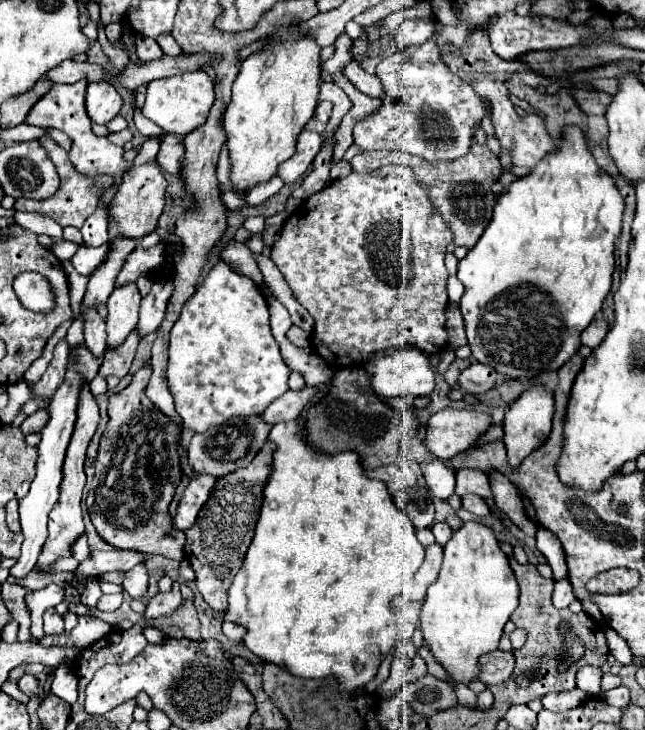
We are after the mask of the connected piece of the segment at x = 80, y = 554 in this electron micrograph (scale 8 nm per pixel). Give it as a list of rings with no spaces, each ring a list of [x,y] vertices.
[[[85,533],[81,535],[81,539],[77,539],[77,543],[73,543],[73,557],[83,561],[91,555],[91,550],[88,546],[88,540]]]

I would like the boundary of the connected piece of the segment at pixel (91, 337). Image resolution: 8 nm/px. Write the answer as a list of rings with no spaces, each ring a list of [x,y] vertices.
[[[97,311],[85,313],[85,345],[99,359],[105,353],[105,321],[97,315]]]

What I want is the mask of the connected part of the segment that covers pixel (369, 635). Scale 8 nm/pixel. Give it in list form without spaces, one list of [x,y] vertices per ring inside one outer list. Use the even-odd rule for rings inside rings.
[[[293,419],[287,423],[277,423],[277,425],[273,425],[273,429],[269,433],[267,441],[271,441],[275,445],[273,469],[271,469],[271,477],[265,485],[265,501],[263,501],[261,515],[257,521],[255,537],[247,549],[243,567],[235,575],[233,587],[229,589],[229,611],[227,611],[225,619],[239,623],[247,629],[247,637],[243,639],[243,643],[249,651],[259,655],[261,659],[287,667],[297,677],[323,679],[323,677],[335,675],[341,683],[341,689],[351,691],[353,687],[357,689],[357,687],[373,681],[377,675],[379,663],[391,651],[391,647],[397,645],[395,627],[391,627],[391,621],[393,621],[391,601],[401,591],[403,581],[413,579],[413,575],[421,567],[423,545],[415,537],[415,527],[413,527],[411,519],[401,509],[395,507],[393,497],[391,497],[389,489],[385,487],[385,483],[369,479],[365,475],[365,467],[361,467],[361,459],[357,459],[357,455],[353,455],[353,451],[343,451],[341,455],[317,455],[317,451],[313,451],[313,447],[309,447],[309,443],[305,443],[305,439],[301,439],[301,435],[305,435],[305,423],[299,419],[297,421]]]

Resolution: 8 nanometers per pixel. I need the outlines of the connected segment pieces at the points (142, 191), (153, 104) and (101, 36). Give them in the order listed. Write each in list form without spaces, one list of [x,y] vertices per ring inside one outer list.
[[[157,161],[133,167],[123,175],[121,189],[115,193],[113,205],[111,205],[111,221],[109,221],[109,237],[133,237],[141,239],[157,229],[159,217],[165,207],[165,191],[167,191],[167,179],[163,175],[163,169]]]
[[[189,71],[179,77],[165,77],[151,81],[147,85],[147,101],[143,105],[143,115],[165,129],[165,133],[187,135],[205,123],[207,113],[215,101],[213,79],[205,71]]]
[[[101,21],[98,26],[98,41],[113,67],[119,72],[123,71],[129,62],[129,56],[125,51],[111,45],[105,35],[105,25]]]

